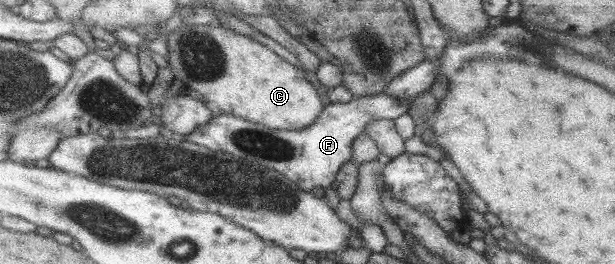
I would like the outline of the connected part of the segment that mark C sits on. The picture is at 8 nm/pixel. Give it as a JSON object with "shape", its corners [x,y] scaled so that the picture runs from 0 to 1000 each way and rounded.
{"shape":[[[358,87],[296,91],[273,129],[272,182],[273,239],[286,303],[298,311],[317,360],[335,371],[354,428],[382,432],[410,462],[429,466],[444,489],[491,492],[511,470],[530,409],[514,333],[501,311],[494,258],[472,242],[433,167],[377,106],[364,106]]]}

